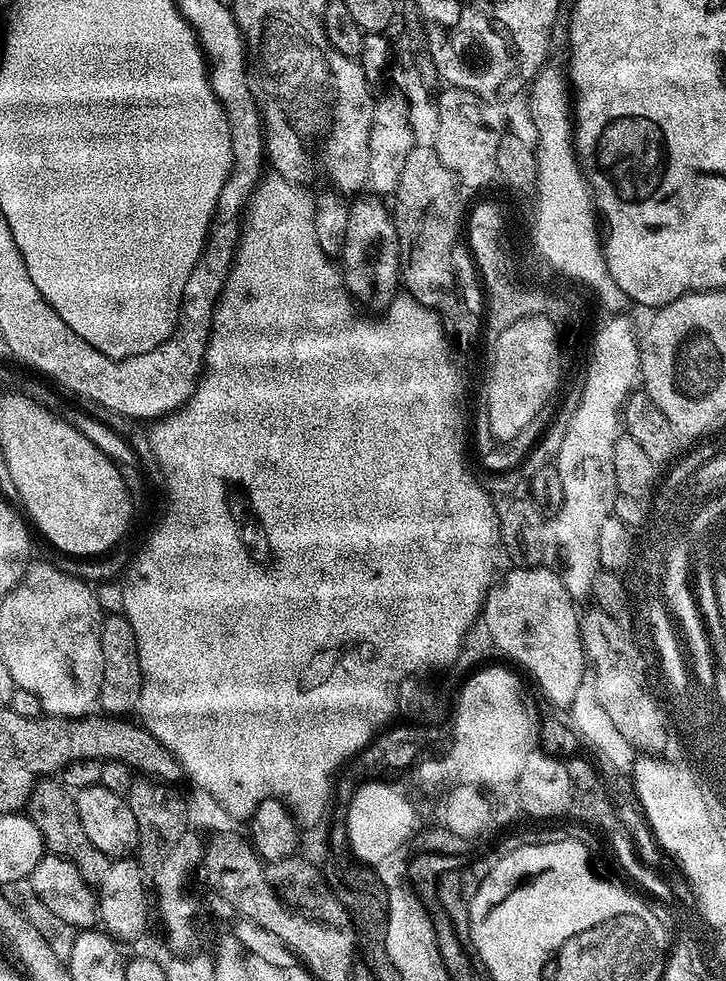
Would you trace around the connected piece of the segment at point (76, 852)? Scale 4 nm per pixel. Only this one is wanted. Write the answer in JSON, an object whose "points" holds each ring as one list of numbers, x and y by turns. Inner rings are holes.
{"points":[[45,778,36,781,32,793,28,795,26,815,34,822,34,826,38,826,45,849,49,853,72,862,78,868,85,884,99,886,103,882,112,860,106,854,102,854,102,850,98,850,98,846,94,846,90,838,86,838,86,830,82,830,82,822,78,822,76,797,59,779]]}

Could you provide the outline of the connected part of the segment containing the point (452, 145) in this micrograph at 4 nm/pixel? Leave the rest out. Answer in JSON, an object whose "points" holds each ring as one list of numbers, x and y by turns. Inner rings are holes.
{"points":[[451,86,441,87,439,94,435,97,436,108,438,112,439,133,438,142,435,150,438,158,442,158,446,170,450,170,460,181,465,189,468,188,484,188,492,179,497,179,497,171,494,169,496,165,496,144,497,139,492,135,486,135,486,126,482,124,479,116,479,109,474,98,473,92,465,88,454,88]]}

